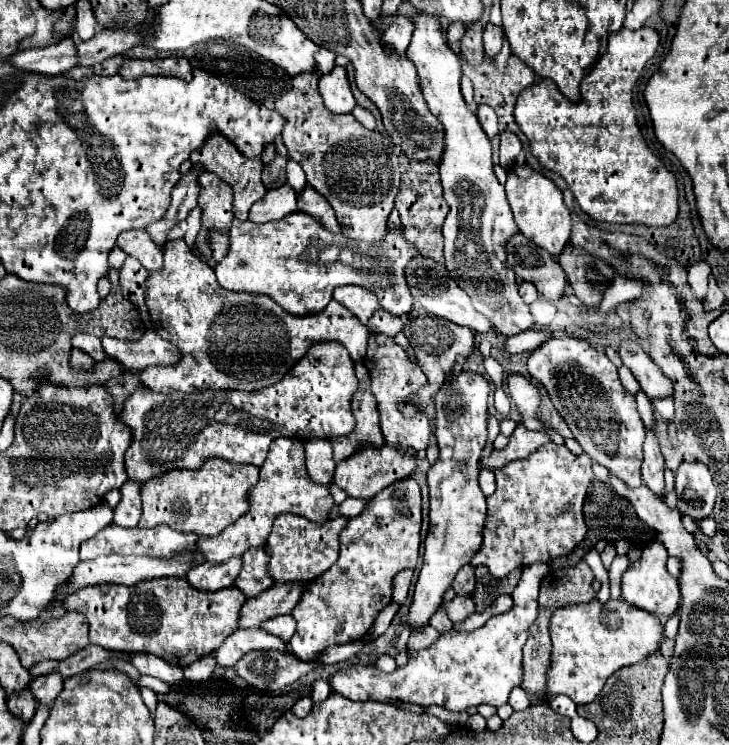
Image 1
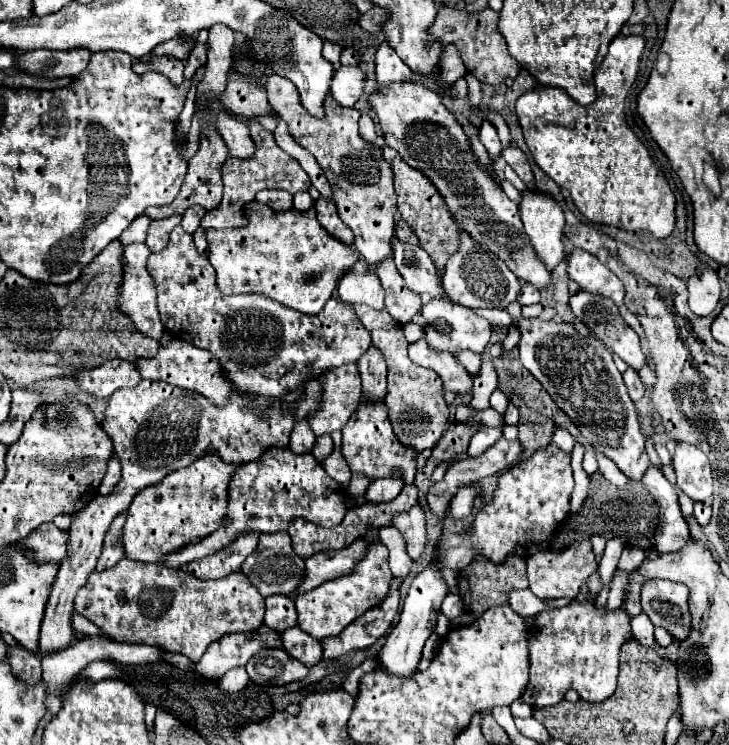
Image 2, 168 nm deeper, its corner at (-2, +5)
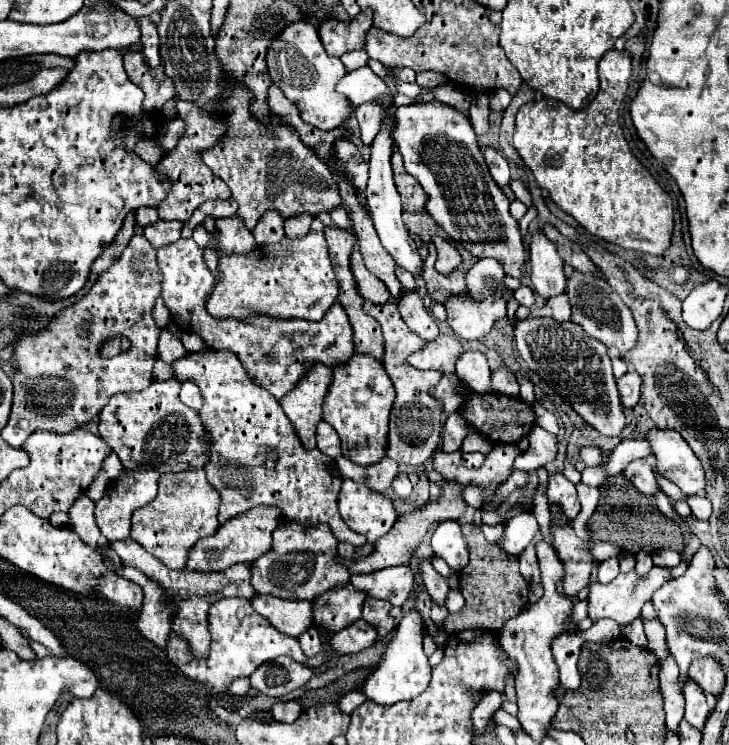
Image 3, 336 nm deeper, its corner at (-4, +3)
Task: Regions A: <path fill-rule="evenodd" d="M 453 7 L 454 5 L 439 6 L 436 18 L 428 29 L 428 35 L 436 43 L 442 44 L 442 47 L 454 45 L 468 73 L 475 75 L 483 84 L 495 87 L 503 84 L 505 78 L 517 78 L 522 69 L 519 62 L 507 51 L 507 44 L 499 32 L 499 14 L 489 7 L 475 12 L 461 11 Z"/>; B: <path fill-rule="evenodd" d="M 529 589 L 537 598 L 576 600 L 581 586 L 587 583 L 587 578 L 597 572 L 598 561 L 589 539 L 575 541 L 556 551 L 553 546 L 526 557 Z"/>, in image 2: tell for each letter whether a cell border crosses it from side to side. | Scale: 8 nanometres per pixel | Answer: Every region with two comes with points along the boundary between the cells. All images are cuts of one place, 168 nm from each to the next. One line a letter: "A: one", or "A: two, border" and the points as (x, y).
A: one
B: one

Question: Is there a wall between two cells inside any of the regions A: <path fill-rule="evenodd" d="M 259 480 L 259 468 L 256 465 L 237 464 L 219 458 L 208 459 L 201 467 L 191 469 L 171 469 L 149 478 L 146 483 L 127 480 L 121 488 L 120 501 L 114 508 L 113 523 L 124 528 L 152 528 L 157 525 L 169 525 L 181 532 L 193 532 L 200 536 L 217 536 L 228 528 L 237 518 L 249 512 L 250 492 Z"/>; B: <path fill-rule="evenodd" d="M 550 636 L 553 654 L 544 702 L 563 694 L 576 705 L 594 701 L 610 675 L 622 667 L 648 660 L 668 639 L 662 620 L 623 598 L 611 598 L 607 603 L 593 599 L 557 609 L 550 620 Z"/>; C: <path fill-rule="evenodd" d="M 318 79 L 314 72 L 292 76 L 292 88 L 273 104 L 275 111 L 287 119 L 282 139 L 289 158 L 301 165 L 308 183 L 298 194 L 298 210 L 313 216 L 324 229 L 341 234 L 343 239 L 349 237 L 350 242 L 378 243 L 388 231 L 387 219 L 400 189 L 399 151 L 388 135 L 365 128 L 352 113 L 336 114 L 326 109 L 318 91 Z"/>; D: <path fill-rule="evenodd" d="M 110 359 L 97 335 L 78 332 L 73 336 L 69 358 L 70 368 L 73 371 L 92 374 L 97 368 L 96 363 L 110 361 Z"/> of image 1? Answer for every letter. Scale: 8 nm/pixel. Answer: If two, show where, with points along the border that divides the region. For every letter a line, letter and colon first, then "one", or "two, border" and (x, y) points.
A: two, border (142, 484), (140, 489), (141, 514), (138, 525)
B: one
C: two, border (308, 185), (314, 188), (334, 210), (341, 233)
D: two, border (72, 348), (76, 347), (84, 350), (96, 362)

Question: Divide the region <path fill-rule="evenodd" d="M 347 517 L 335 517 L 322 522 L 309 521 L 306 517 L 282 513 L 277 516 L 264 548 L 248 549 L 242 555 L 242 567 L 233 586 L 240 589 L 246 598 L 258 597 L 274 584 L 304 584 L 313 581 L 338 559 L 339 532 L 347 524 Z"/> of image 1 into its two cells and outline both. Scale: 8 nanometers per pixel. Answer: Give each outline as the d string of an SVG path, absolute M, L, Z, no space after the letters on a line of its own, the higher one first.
M282 513L277 516L264 545L266 556L268 556L266 572L273 584L304 584L313 581L321 573L325 573L326 569L329 569L329 566L338 559L339 532L345 527L347 521L348 518L342 516L322 522L309 521L306 517L292 515L292 513Z
M264 548L248 549L242 555L242 567L233 586L240 589L246 598L258 597L274 585L266 572L266 562L268 556Z

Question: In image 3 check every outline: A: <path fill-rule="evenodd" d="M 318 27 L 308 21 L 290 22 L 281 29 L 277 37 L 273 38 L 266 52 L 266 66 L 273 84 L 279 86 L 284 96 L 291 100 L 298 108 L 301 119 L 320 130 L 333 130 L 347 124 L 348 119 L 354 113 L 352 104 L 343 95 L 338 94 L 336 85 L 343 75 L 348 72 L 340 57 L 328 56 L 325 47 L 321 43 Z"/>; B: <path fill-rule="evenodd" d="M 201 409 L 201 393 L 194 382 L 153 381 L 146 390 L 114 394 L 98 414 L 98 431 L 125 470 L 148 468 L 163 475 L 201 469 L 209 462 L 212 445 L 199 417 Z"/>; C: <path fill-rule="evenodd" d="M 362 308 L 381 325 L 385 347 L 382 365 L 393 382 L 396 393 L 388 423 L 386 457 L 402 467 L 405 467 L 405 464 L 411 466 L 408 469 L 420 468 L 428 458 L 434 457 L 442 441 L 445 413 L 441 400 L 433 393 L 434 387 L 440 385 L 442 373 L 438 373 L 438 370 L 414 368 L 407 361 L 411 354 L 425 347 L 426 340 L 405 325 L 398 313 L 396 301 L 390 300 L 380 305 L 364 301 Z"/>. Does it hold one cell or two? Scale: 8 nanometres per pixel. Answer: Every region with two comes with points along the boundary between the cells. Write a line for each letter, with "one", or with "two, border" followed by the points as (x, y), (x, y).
A: one
B: two, border (181, 383), (178, 397), (189, 407), (193, 407), (198, 411)
C: one

